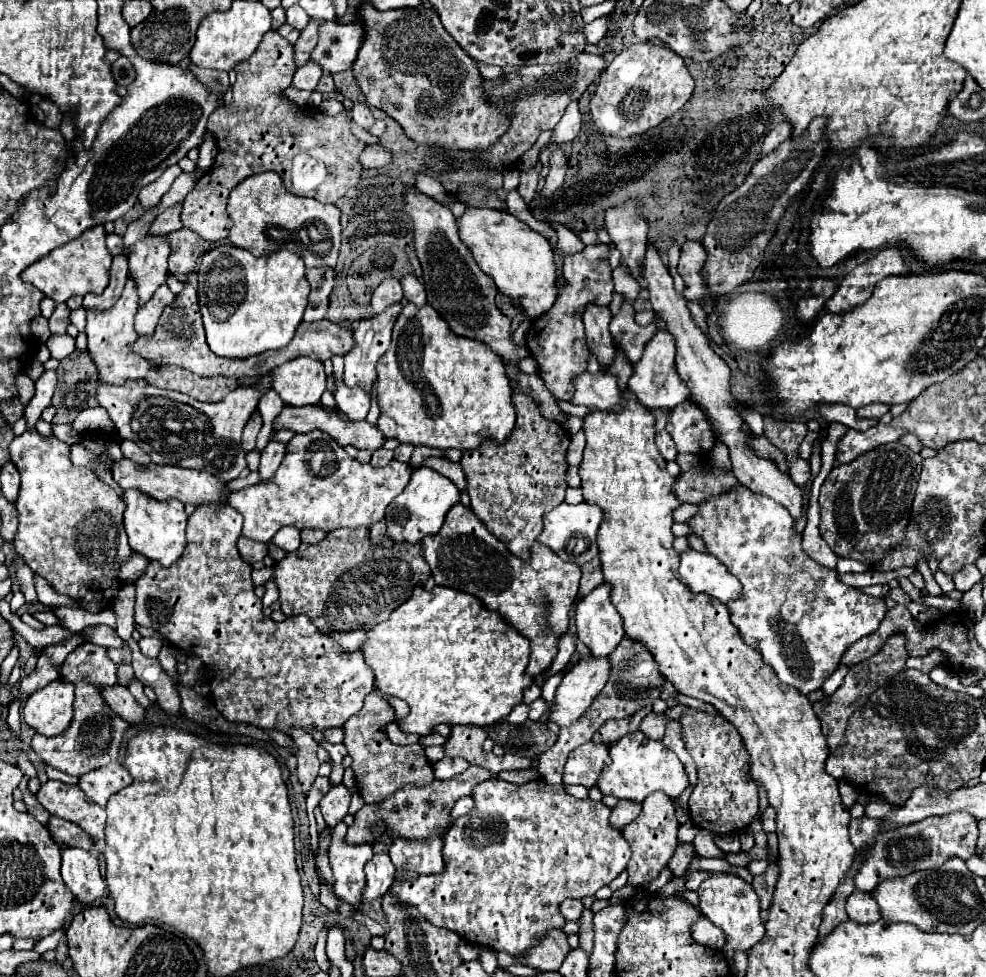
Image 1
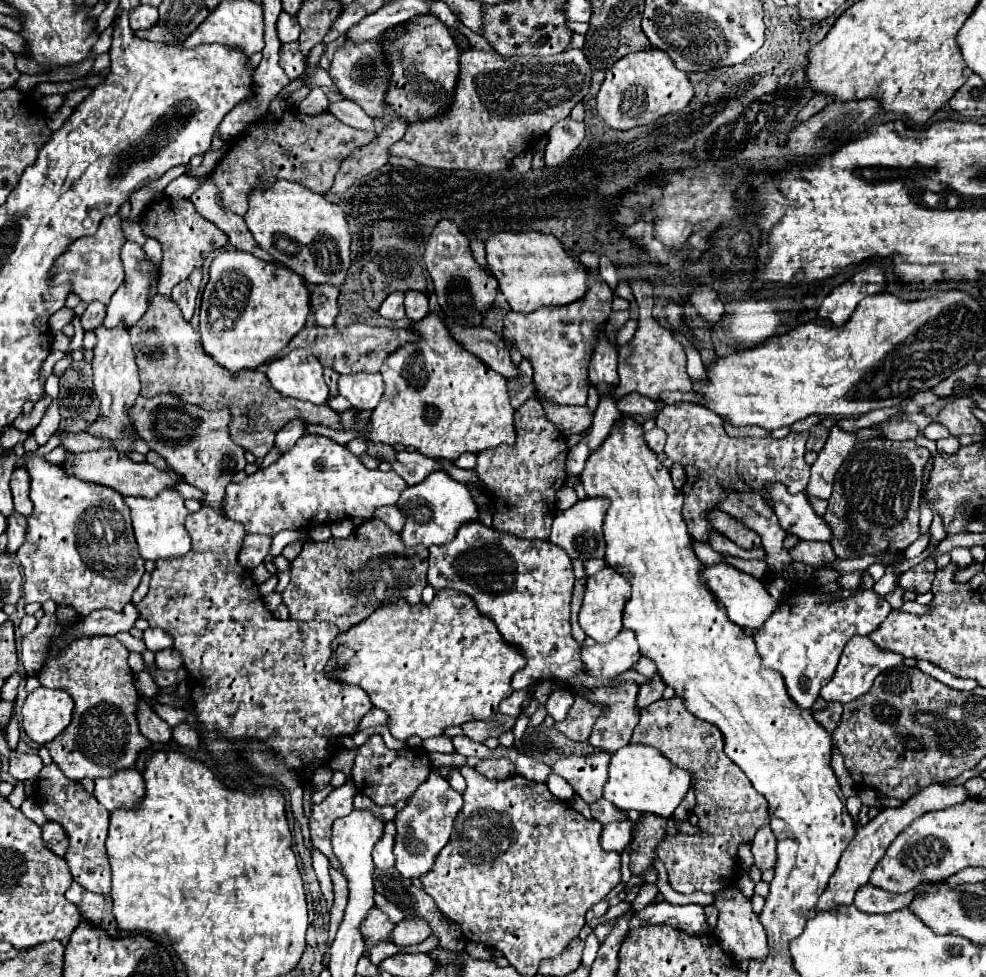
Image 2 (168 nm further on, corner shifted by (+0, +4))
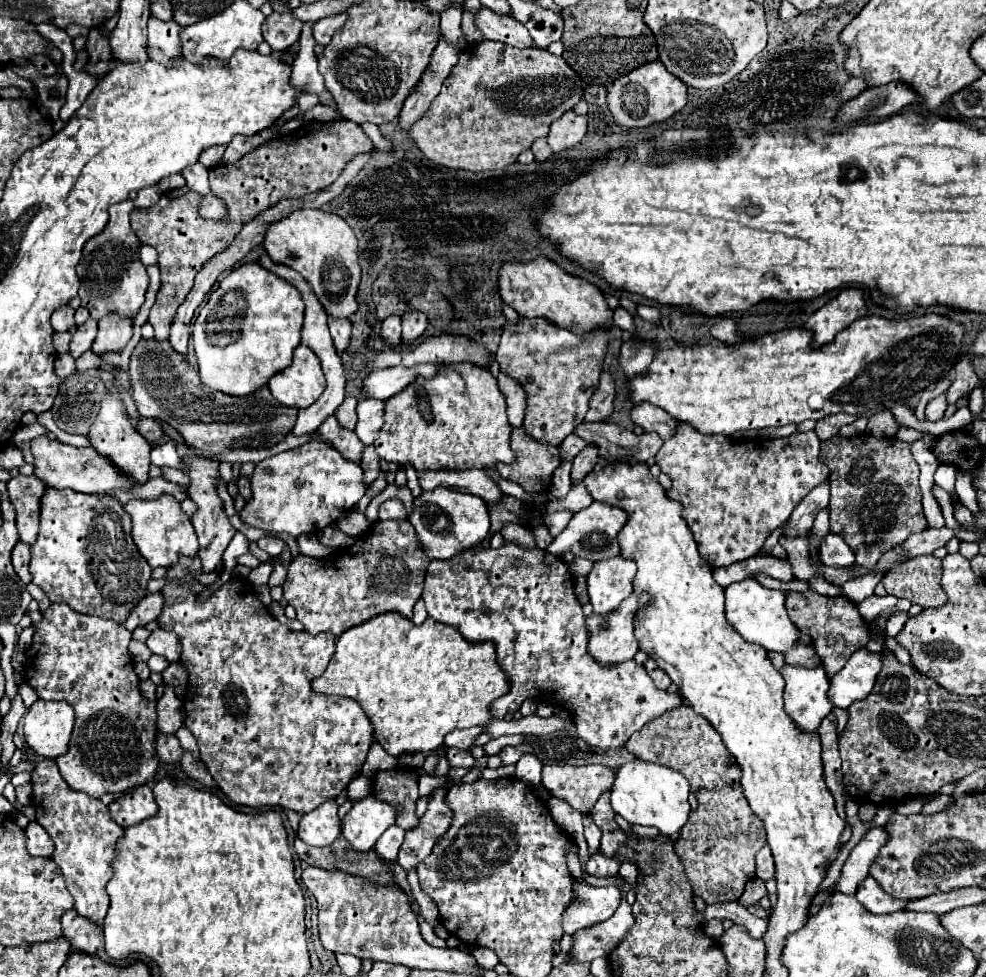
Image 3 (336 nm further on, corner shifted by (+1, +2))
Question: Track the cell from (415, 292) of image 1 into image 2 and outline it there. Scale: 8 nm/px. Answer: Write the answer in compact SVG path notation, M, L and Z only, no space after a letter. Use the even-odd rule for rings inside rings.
M411 291L405 295L405 313L409 321L421 321L429 313L429 303L423 293Z

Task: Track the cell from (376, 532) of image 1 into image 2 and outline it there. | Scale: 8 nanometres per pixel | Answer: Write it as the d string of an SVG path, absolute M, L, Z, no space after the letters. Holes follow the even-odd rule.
M397 505L379 507L379 509L375 511L375 515L373 515L373 517L377 517L377 519L385 521L393 531L401 531L401 529L403 529L403 523L405 523L405 517L401 515L401 511L399 511L399 507L397 507Z

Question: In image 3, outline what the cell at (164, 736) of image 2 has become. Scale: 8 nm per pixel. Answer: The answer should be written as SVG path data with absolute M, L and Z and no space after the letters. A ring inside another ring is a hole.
M158 733L158 737L156 737L156 753L158 753L160 761L164 761L164 763L176 763L176 761L180 761L182 747L180 747L176 735Z

